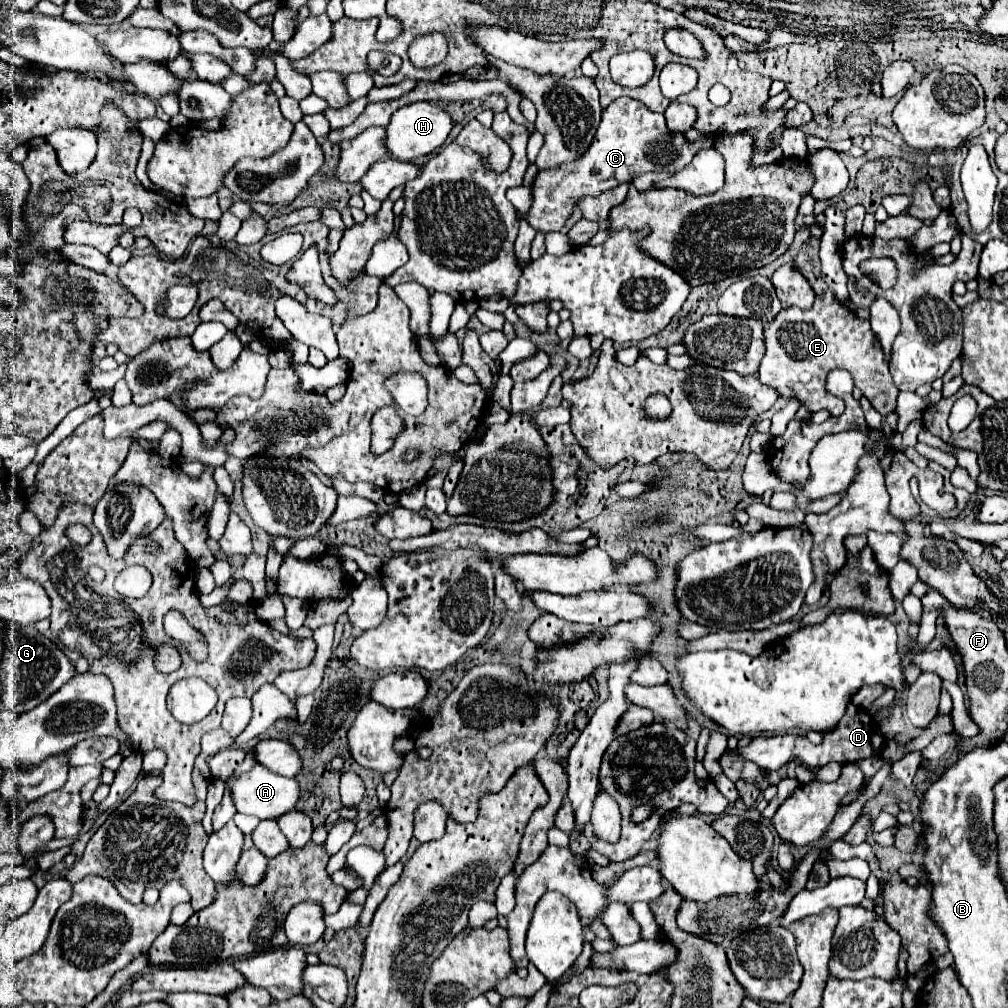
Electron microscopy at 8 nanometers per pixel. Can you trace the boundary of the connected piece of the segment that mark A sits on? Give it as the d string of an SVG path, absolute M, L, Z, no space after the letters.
M261 764L255 766L251 772L239 776L237 780L233 780L231 792L233 792L237 812L253 814L261 820L279 818L279 816L291 812L295 808L295 804L299 802L299 798L301 798L301 788L299 788L299 782L295 778L279 776L277 772L271 772L269 768L263 768Z

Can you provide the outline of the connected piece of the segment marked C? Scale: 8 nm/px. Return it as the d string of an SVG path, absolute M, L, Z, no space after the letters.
M619 98L603 110L597 134L581 160L537 174L533 182L533 206L523 218L535 230L561 230L579 198L597 196L623 182L633 182L635 176L645 172L675 174L679 168L685 168L701 148L711 144L713 140L709 138L689 142L681 132L671 132L667 128L663 114L651 112L639 100Z

